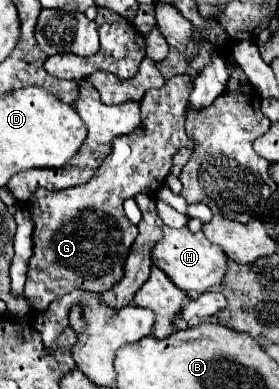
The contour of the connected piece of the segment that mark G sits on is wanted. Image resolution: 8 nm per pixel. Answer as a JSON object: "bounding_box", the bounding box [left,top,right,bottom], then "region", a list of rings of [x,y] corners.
{"bounding_box":[25,75,195,311],"region":[[[189,75],[171,77],[161,89],[149,89],[141,99],[141,125],[137,127],[137,131],[113,139],[113,151],[101,163],[99,171],[95,171],[89,183],[61,191],[37,189],[31,195],[29,213],[35,223],[35,231],[33,231],[33,257],[29,261],[29,275],[25,283],[25,299],[33,309],[45,311],[53,299],[59,299],[65,293],[71,293],[73,289],[103,293],[123,279],[123,265],[137,237],[137,227],[127,217],[123,217],[123,201],[127,197],[135,197],[137,193],[149,193],[149,195],[157,193],[163,187],[165,177],[171,173],[173,155],[183,147],[195,149],[195,141],[191,141],[185,133],[185,111],[191,89],[193,79]]]}

